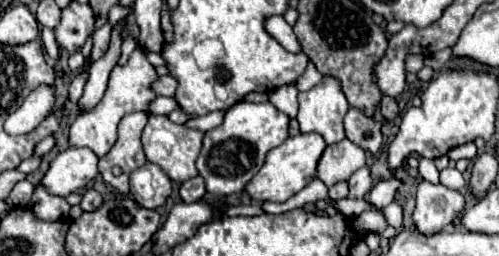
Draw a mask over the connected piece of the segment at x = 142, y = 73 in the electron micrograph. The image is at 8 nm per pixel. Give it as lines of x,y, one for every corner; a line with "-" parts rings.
136,48
124,66
112,68
112,74
108,80
108,90
106,90
104,98
98,102
98,106
92,112
84,112
74,120
74,124
70,126
68,144
76,146
76,148
90,148
98,158
102,158
116,142
116,126
122,120
122,116
128,112
136,112
136,110
148,112
148,104
156,98
156,94
152,90
152,82
156,78
158,78
156,70
146,60
144,50

